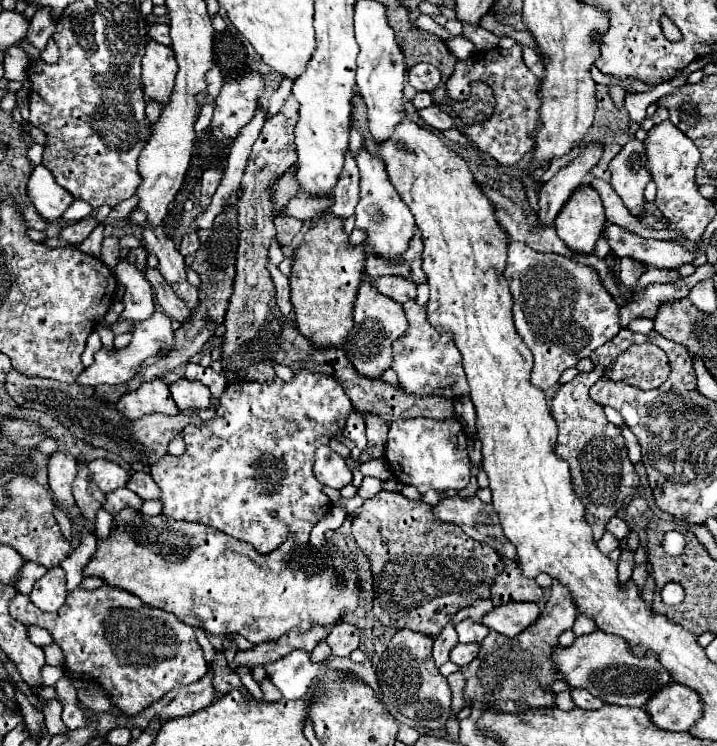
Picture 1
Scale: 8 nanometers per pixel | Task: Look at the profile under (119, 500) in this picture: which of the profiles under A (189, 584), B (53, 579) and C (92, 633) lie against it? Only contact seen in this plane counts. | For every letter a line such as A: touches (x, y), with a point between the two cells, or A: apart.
A: touches (127, 507)
B: apart
C: apart

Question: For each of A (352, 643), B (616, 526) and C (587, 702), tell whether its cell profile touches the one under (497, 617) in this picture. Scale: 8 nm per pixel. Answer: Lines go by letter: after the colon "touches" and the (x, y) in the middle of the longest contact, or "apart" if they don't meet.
A: apart
B: apart
C: apart

